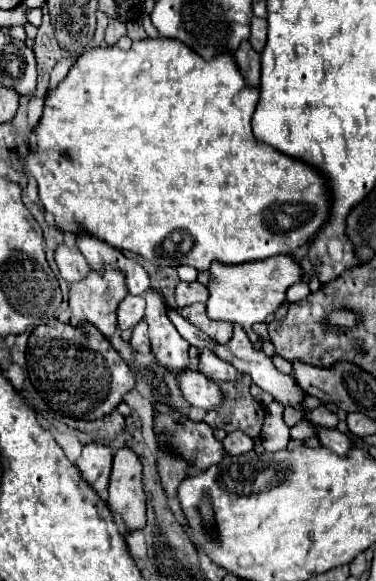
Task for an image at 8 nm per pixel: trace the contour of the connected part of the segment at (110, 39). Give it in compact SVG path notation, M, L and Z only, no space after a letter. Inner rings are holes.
M112 20L106 28L106 38L104 40L106 40L106 44L116 44L124 34L126 34L126 26L118 20Z

